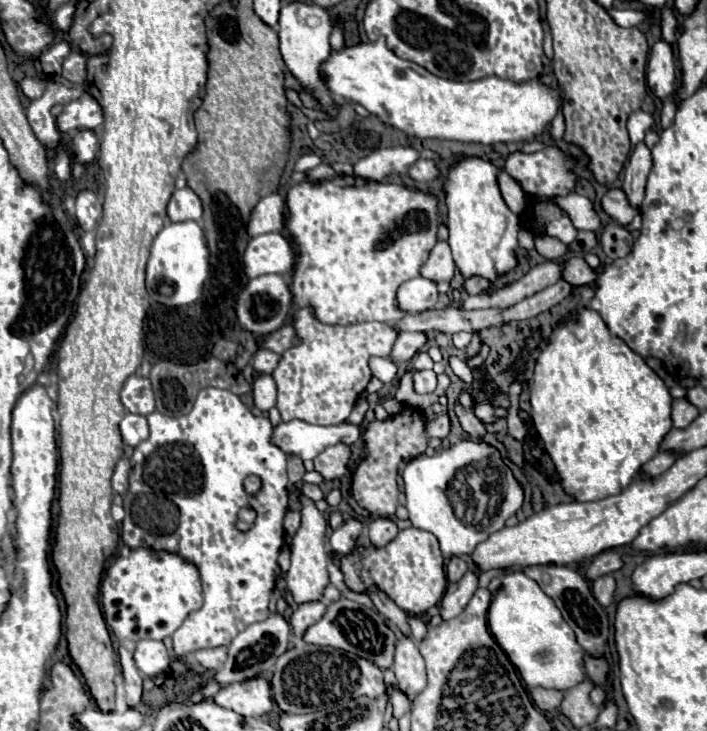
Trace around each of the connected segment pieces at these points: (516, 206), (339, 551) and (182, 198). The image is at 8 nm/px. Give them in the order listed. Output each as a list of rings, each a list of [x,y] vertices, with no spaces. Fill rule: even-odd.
[[[507,172],[499,174],[499,188],[501,188],[501,194],[503,194],[507,206],[515,214],[521,214],[525,210],[525,206],[527,206],[527,196],[525,196],[523,188]]]
[[[349,518],[339,530],[335,530],[329,538],[333,556],[347,556],[355,548],[355,538],[361,534],[361,530],[363,530],[363,524],[353,518]]]
[[[181,188],[175,190],[169,204],[167,204],[167,218],[171,222],[185,222],[185,220],[195,220],[201,222],[201,200],[191,188]]]

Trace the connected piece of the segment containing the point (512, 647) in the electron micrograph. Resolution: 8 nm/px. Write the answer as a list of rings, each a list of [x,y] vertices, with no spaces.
[[[523,572],[505,574],[501,586],[489,606],[487,624],[497,644],[517,666],[525,684],[529,688],[567,690],[583,682],[585,652],[579,646],[575,632],[563,620],[555,602],[539,588],[535,580],[527,578]]]

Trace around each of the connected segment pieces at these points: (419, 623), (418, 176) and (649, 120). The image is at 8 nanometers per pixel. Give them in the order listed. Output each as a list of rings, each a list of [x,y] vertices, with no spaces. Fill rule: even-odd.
[[[409,614],[407,622],[409,622],[409,628],[411,628],[411,636],[413,636],[413,640],[421,642],[421,640],[427,636],[425,620],[423,620],[423,618],[419,618],[419,616],[411,616],[411,614]]]
[[[417,160],[409,166],[407,176],[417,182],[431,182],[437,178],[437,166],[433,160]]]
[[[643,110],[633,112],[626,124],[631,144],[635,146],[637,142],[644,140],[645,134],[651,126],[653,126],[653,116],[651,114],[647,114]]]

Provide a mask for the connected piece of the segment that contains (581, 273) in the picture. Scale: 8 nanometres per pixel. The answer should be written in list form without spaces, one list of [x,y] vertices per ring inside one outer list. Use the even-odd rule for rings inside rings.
[[[573,256],[563,262],[563,278],[573,286],[589,286],[597,280],[597,270],[593,270],[581,256]]]

